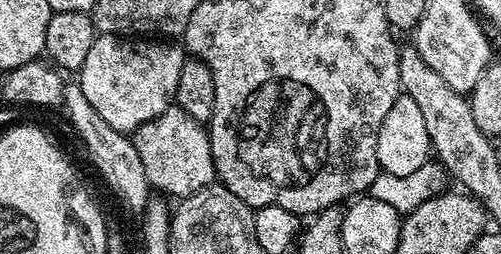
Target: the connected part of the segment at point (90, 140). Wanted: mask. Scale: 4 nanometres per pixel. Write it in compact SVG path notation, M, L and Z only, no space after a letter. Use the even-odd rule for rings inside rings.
M77 82L66 83L63 87L63 100L61 103L67 118L79 136L87 154L103 178L104 182L133 210L141 210L151 198L151 185L145 176L141 156L137 155L134 141L119 130L110 127L108 123L93 109L93 104L85 97Z

